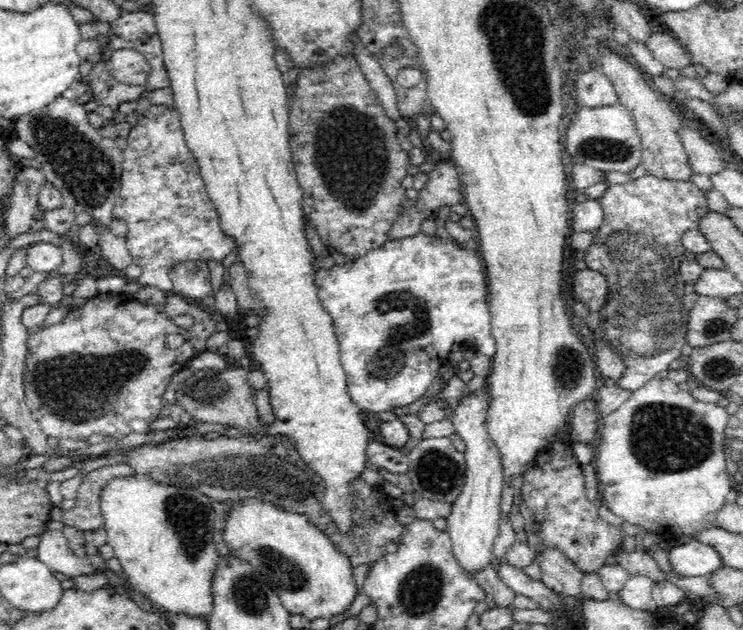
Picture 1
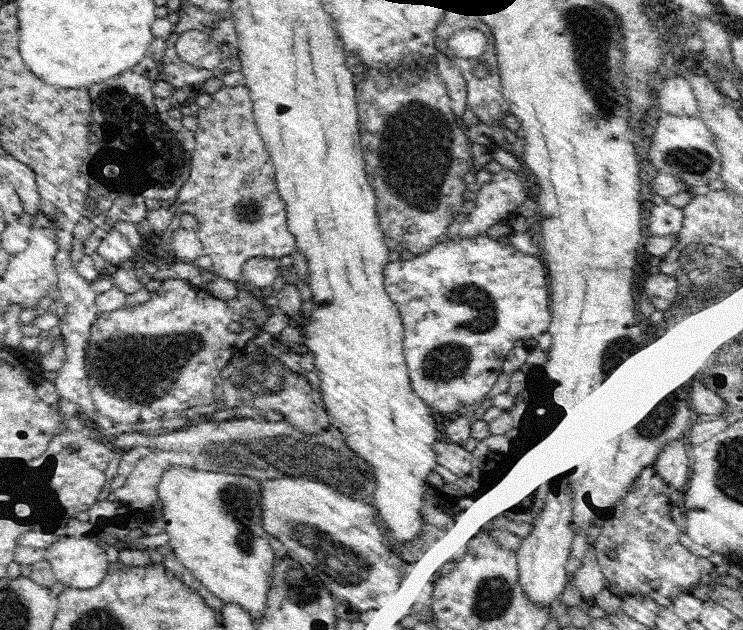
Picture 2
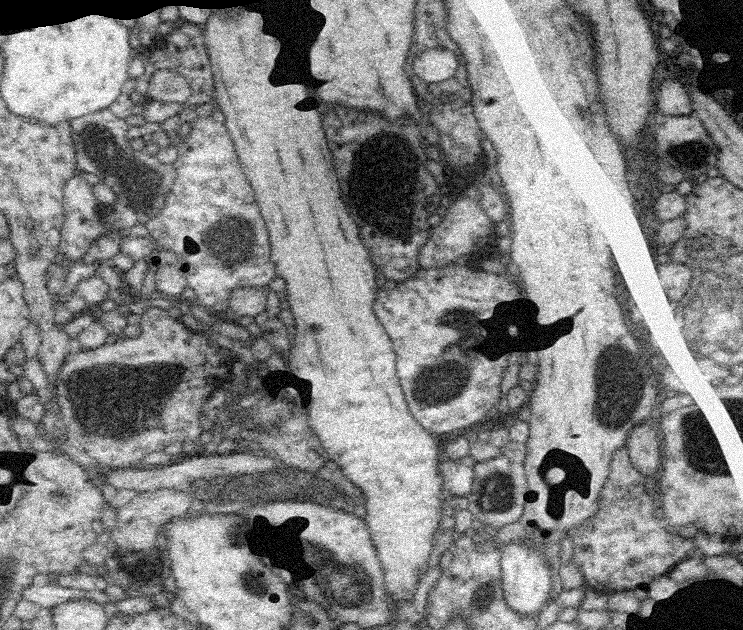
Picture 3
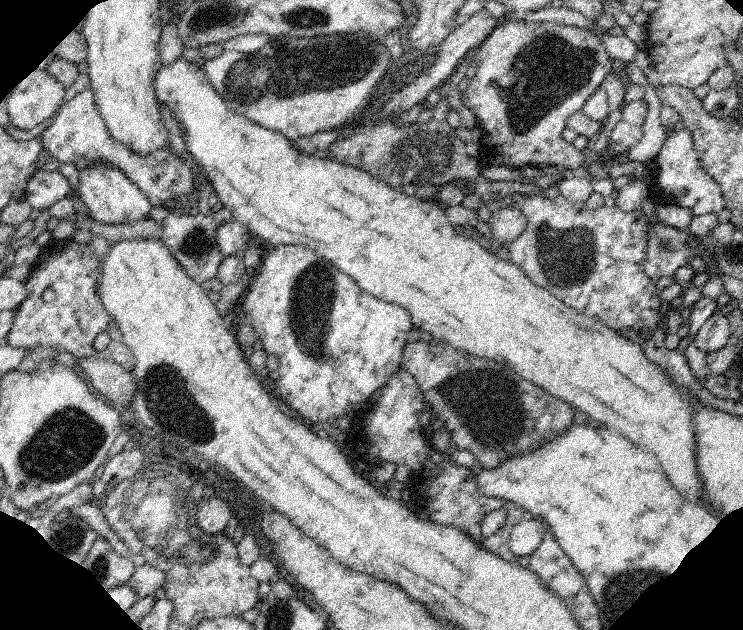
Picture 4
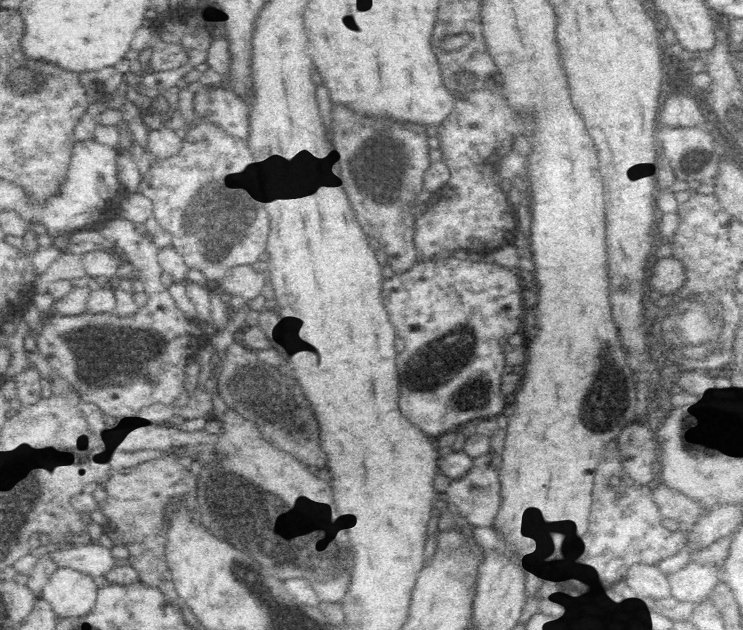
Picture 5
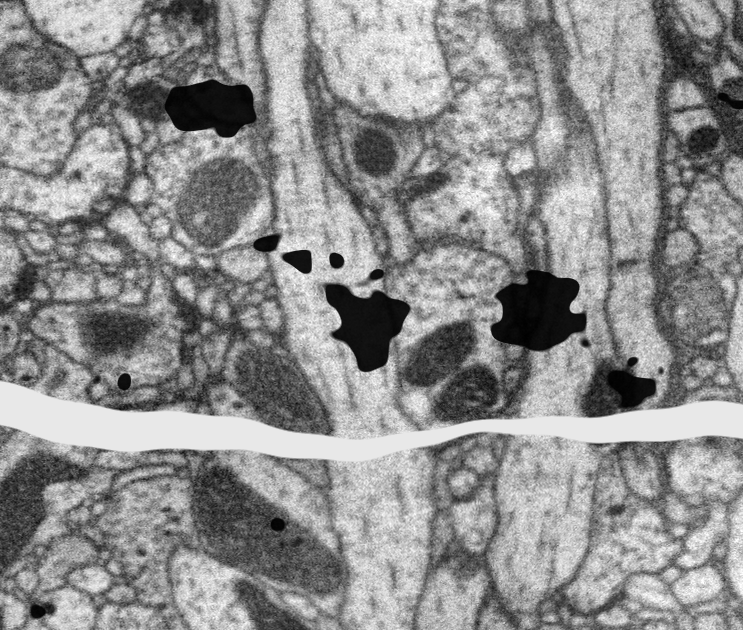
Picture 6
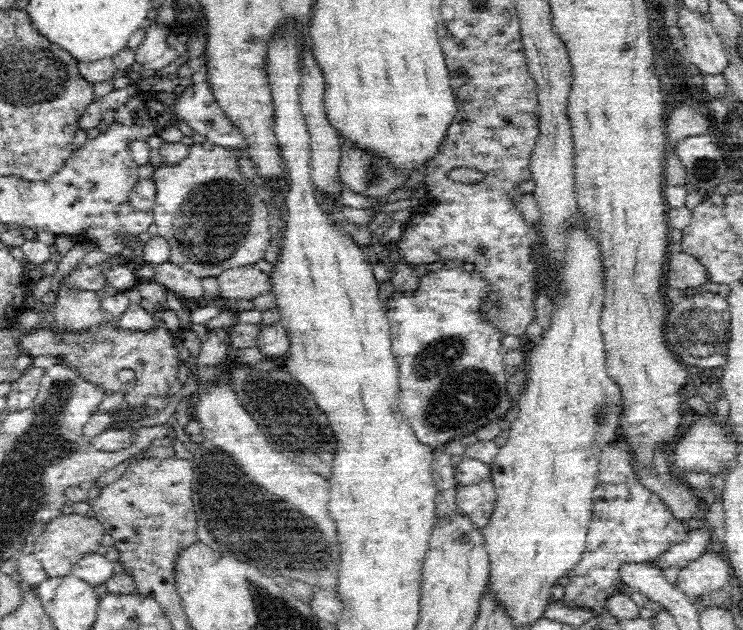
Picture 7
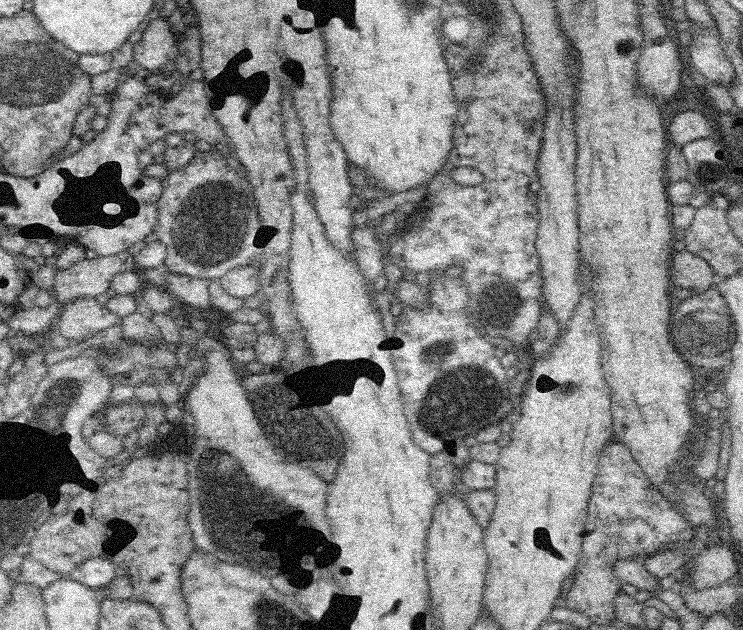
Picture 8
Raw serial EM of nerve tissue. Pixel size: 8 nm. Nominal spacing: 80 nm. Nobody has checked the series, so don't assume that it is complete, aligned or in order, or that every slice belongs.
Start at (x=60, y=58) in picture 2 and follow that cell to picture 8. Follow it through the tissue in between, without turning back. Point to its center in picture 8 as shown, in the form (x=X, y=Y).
(x=93, y=8)

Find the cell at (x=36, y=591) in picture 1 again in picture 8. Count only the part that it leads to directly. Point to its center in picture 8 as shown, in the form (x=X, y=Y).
(x=73, y=611)

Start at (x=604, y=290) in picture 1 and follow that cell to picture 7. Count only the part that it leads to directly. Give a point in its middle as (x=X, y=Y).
(x=684, y=272)

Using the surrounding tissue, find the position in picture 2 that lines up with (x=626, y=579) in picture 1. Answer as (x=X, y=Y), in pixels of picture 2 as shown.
(x=703, y=608)

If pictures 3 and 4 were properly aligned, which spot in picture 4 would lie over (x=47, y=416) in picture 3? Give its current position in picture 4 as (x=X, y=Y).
(x=580, y=18)

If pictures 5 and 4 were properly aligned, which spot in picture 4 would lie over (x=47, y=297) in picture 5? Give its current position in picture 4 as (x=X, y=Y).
(x=633, y=72)

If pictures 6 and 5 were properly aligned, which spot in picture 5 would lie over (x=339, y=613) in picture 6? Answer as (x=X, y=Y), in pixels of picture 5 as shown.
(x=340, y=594)

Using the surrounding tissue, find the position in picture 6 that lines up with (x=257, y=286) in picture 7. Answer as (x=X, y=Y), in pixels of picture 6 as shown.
(x=258, y=265)

